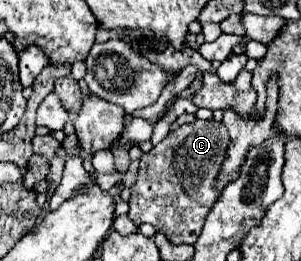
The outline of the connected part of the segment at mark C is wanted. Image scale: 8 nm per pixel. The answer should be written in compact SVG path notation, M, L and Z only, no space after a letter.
M221 121L209 125L183 123L151 151L143 153L129 199L131 221L137 225L151 223L171 243L193 245L199 239L209 209L217 203L215 177L219 177L223 159L227 159L227 143L231 143L231 137Z

